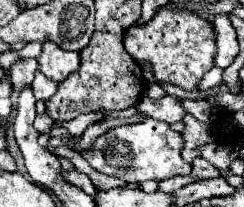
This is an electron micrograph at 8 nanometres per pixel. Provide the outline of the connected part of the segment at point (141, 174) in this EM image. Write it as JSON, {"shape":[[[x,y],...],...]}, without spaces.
{"shape":[[[146,119],[136,125],[120,125],[104,133],[94,141],[84,159],[100,173],[114,175],[126,183],[142,183],[148,179],[162,181],[176,175],[190,175],[192,165],[182,159],[184,139],[182,133],[170,129],[168,123],[158,119]]]}

